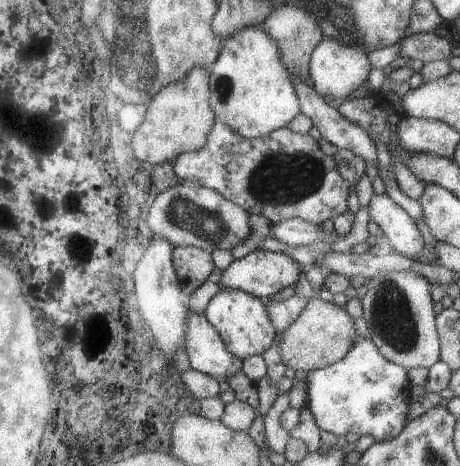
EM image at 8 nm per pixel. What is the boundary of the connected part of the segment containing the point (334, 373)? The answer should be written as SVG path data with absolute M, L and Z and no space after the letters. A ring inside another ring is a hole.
M358 337L356 346L348 356L336 364L310 371L306 374L307 397L305 405L309 407L315 416L316 422L321 430L334 433L340 439L350 432L358 433L361 436L370 434L377 441L386 441L396 438L406 428L408 414L411 407L409 369L405 366L393 363L385 357L372 338Z

